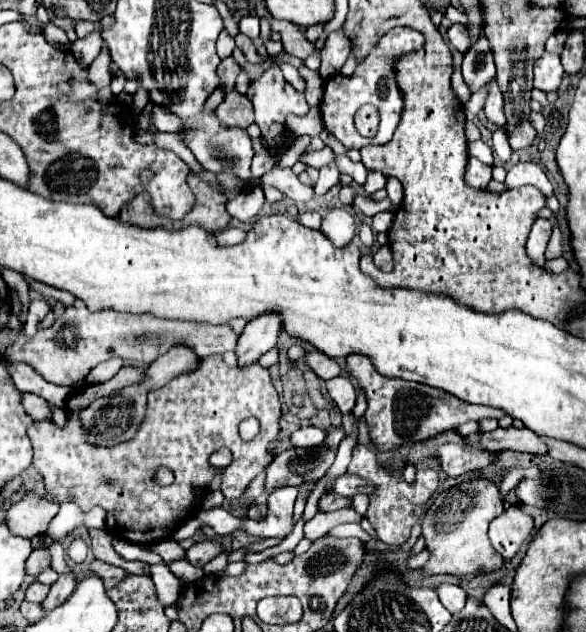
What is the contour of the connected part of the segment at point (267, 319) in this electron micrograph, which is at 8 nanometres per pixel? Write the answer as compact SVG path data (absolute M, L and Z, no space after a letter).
M274 312L260 314L258 318L250 320L240 334L238 346L236 346L236 356L238 356L238 366L246 366L256 362L264 352L276 346L278 336L282 330L282 316Z

